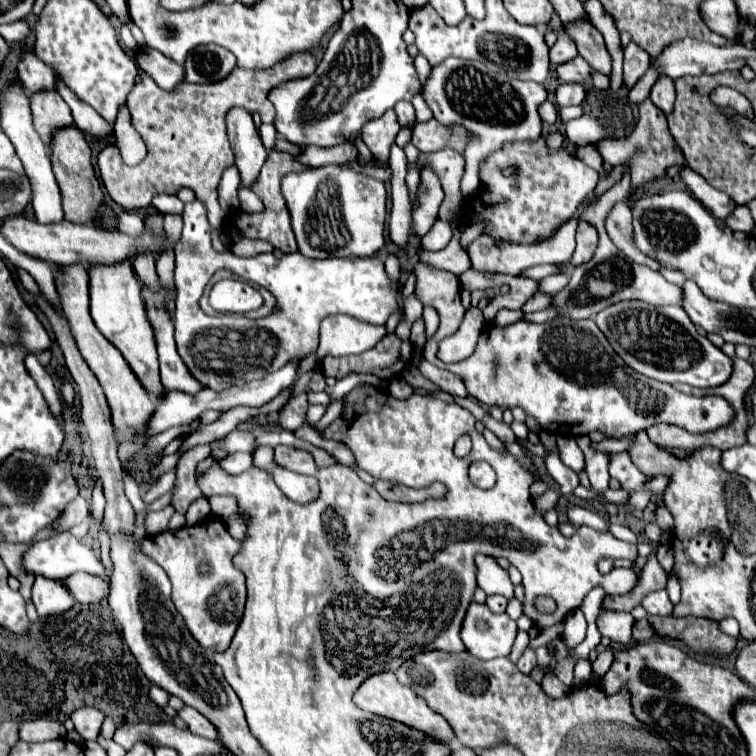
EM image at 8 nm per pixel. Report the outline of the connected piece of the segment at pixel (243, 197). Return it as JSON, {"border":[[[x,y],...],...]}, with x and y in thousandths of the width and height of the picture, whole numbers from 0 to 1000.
{"border":[[[316,250],[316,266],[319,266],[319,276],[327,282],[340,282],[348,279],[348,266],[343,263],[343,258],[337,258],[332,250]]]}

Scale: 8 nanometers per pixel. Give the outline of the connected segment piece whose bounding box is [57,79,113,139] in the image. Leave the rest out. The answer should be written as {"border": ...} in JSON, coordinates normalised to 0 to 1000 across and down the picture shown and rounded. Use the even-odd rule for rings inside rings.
{"border":[[[75,104],[75,110],[81,115],[78,126],[94,142],[99,168],[107,171],[110,176],[128,181],[128,184],[147,184],[149,181],[149,165],[142,163],[139,157],[134,157],[134,152],[128,152],[128,147],[123,147],[123,142],[118,142],[115,136],[107,136],[107,131],[102,131],[102,126],[97,126],[97,120],[91,115],[86,115],[86,110],[81,110],[78,104]]]}

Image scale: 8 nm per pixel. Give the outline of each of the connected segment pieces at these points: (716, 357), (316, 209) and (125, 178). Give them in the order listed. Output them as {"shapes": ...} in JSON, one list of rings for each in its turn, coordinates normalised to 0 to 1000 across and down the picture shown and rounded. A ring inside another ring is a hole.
{"shapes":[[[[821,398],[787,419],[813,467],[840,491],[880,507],[909,507],[917,512],[948,512],[970,491],[970,478],[935,446],[925,443],[903,406],[866,406],[848,398]]],[[[430,218],[380,229],[372,239],[396,332],[411,343],[491,340],[507,327],[509,242],[456,218]]],[[[409,67],[382,73],[358,91],[319,91],[311,89],[303,102],[276,110],[276,112],[253,112],[237,110],[231,120],[216,120],[197,99],[176,115],[168,128],[168,142],[176,155],[176,165],[194,192],[194,208],[179,218],[168,221],[160,213],[157,197],[142,192],[128,210],[136,245],[147,263],[165,279],[181,279],[200,271],[202,258],[208,255],[234,255],[239,247],[250,247],[261,255],[261,263],[274,276],[274,290],[282,303],[292,300],[295,276],[287,266],[287,245],[300,221],[308,218],[308,200],[303,194],[298,155],[308,142],[321,142],[332,152],[343,147],[348,163],[361,163],[364,142],[356,136],[353,123],[358,115],[380,104],[406,102],[417,94],[419,81]]]]}

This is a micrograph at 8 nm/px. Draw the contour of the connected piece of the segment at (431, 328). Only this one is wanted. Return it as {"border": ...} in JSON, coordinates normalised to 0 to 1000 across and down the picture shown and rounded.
{"border":[[[565,406],[565,409],[562,409],[562,443],[565,443],[565,448],[570,448],[570,446],[575,443],[578,430],[581,430],[578,414],[575,414],[570,406]]]}

